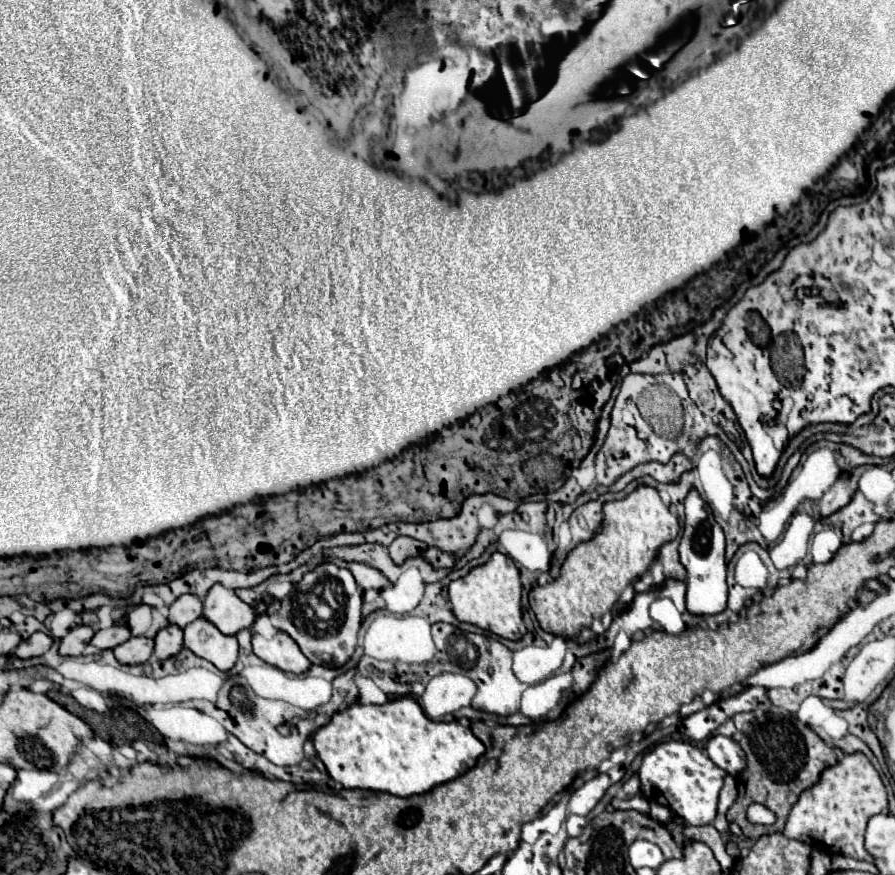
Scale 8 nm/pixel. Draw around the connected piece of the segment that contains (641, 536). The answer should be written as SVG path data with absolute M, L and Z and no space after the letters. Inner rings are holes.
M647 484L637 486L623 500L611 500L603 506L603 522L591 540L577 544L565 558L559 578L529 592L529 604L547 632L573 638L593 618L611 612L629 582L649 570L659 548L679 534L679 518L671 512L659 492Z

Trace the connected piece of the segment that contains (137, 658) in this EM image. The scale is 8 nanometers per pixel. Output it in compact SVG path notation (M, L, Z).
M133 636L127 642L119 644L113 652L121 664L143 664L153 654L153 640Z

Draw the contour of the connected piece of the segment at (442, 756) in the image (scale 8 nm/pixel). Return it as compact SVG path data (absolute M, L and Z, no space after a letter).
M411 696L389 700L383 706L353 704L343 712L335 712L329 724L321 726L313 734L313 746L317 750L317 756L325 764L329 776L335 782L343 784L343 788L381 790L395 796L413 796L413 794L429 792L433 786L465 774L485 752L485 746L473 736L469 728L465 728L457 720L435 722L427 718L419 702Z

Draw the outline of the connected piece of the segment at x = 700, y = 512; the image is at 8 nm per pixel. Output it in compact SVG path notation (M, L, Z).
M691 488L685 498L685 526L679 544L681 564L687 570L687 608L693 614L719 614L727 606L727 564L725 564L725 534L715 520L711 506L701 498L697 488Z

